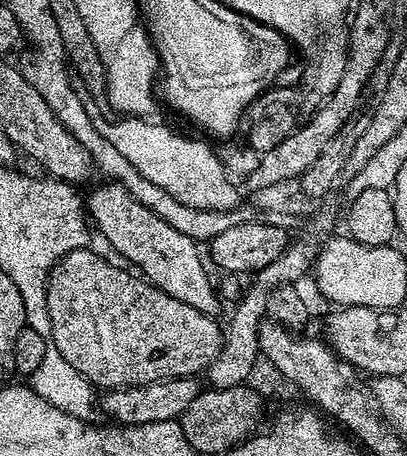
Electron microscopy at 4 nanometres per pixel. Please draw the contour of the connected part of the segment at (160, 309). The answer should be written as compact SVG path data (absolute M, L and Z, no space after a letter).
M83 247L73 249L54 264L50 271L50 276L46 278L46 294L48 295L48 315L52 319L52 335L50 341L56 347L56 351L60 355L64 355L64 359L68 359L68 363L72 363L72 367L76 367L76 371L90 384L99 390L107 389L127 389L130 385L147 385L153 381L165 381L167 377L194 377L198 372L209 370L211 363L216 359L216 355L222 349L222 339L224 329L215 318L209 317L196 310L195 307L182 303L179 299L165 294L164 291L157 286L150 284L141 276L129 273L129 268L121 269L118 265L113 265L110 261L105 261L98 253L93 253L93 248Z

